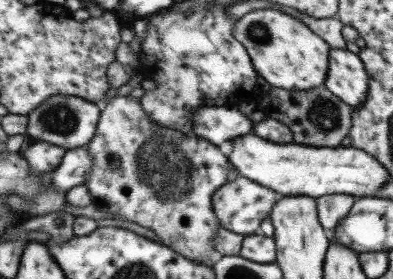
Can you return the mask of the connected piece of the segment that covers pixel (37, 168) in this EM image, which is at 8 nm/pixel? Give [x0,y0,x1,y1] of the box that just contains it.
[22,140,64,174]

